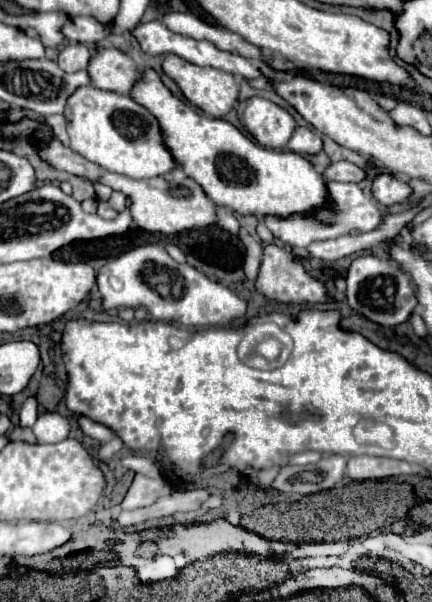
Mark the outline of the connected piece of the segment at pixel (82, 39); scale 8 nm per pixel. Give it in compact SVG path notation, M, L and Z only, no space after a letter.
M69 17L61 27L65 39L75 43L95 43L105 39L111 29L109 25L99 23L95 17Z

